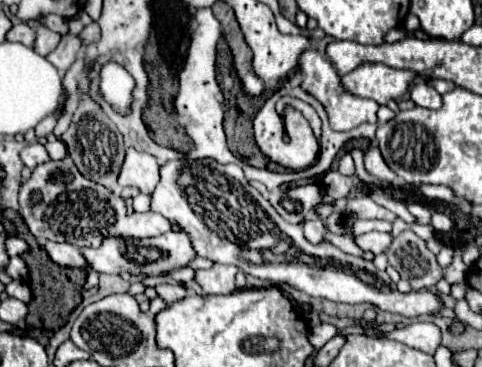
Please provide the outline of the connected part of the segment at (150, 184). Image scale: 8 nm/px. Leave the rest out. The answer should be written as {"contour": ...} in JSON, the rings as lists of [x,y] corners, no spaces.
{"contour":[[[134,148],[126,150],[124,164],[120,168],[118,184],[120,186],[136,186],[144,194],[152,194],[160,180],[158,174],[158,162],[146,152],[138,152]]]}

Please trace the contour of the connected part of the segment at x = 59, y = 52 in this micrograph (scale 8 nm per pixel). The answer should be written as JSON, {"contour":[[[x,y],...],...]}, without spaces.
{"contour":[[[68,32],[66,36],[62,36],[56,50],[52,50],[52,54],[48,54],[48,62],[54,64],[60,72],[66,72],[74,64],[80,46],[82,46],[82,38]]]}

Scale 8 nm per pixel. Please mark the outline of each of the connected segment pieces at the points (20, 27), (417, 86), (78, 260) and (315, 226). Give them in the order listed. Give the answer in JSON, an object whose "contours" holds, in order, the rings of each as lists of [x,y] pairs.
{"contours":[[[[16,24],[8,30],[6,40],[8,42],[20,42],[24,46],[32,46],[34,44],[34,30],[28,24]]],[[[424,78],[416,80],[412,86],[410,86],[410,100],[416,104],[416,106],[422,106],[422,108],[440,108],[442,106],[442,100],[440,100],[440,94],[428,86],[428,82]]],[[[46,242],[46,252],[48,256],[60,264],[60,266],[72,266],[72,268],[90,268],[86,258],[82,256],[82,252],[76,246],[68,246],[68,244],[58,244],[58,242]]],[[[308,220],[303,226],[304,236],[308,242],[312,244],[322,244],[326,234],[328,234],[328,226],[324,220]]]]}

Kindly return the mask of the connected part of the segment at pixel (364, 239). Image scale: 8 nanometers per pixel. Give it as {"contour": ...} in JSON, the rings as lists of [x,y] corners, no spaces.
{"contour":[[[368,232],[368,234],[362,234],[362,236],[356,236],[356,244],[366,252],[372,252],[372,254],[382,254],[388,250],[392,242],[392,234],[390,232]]]}

